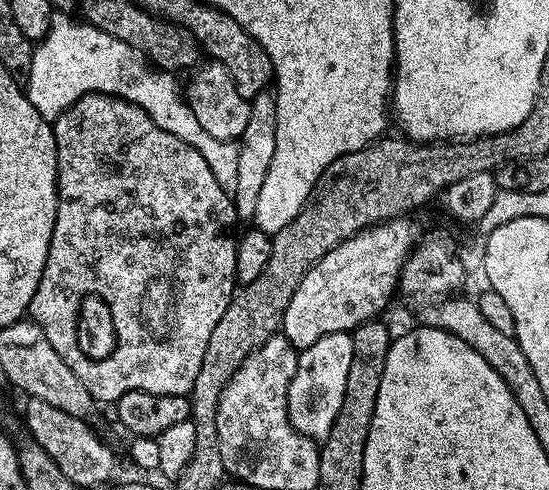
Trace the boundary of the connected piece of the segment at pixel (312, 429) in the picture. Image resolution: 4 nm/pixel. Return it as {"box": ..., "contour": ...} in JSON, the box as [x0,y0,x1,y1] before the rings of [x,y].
{"box":[288,333,351,444],"contour":[[[351,333],[322,336],[313,346],[299,351],[294,380],[290,380],[288,389],[288,419],[299,434],[317,444],[330,436],[334,420],[338,420],[346,396],[346,372],[350,372],[351,355]]]}

